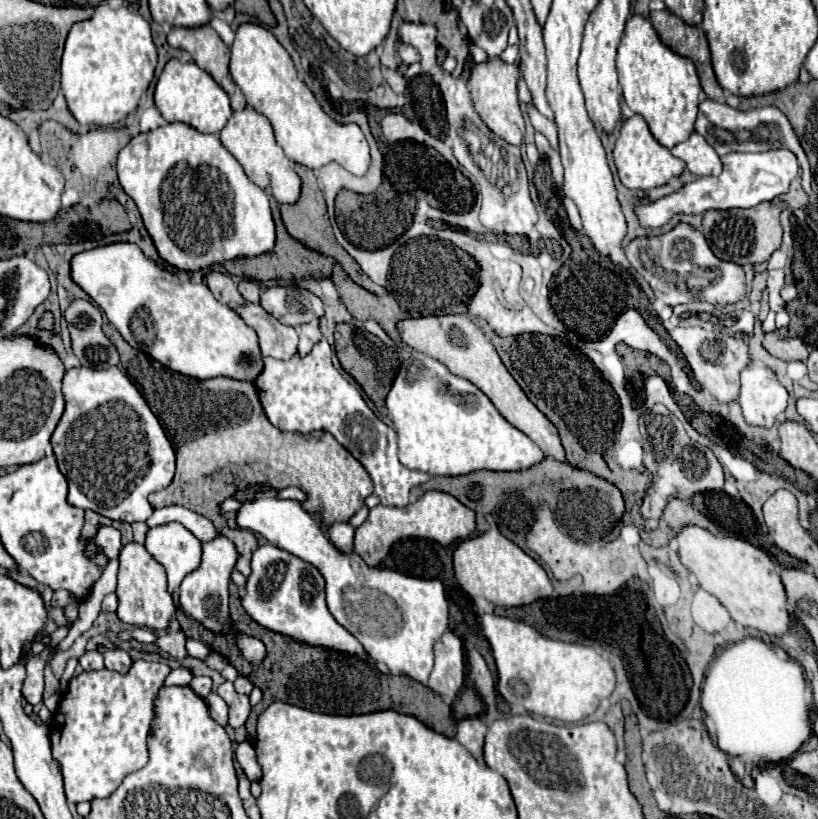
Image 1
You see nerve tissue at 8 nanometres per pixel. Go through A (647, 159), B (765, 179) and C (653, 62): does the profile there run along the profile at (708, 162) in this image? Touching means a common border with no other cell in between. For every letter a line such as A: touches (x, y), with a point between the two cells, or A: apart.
A: touches (677, 157)
B: touches (714, 175)
C: touches (682, 141)

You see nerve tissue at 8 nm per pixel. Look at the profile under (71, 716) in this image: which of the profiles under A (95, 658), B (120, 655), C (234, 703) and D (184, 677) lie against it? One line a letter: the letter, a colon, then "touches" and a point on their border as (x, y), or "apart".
A: touches (93, 669)
B: touches (116, 670)
C: apart
D: touches (166, 676)

